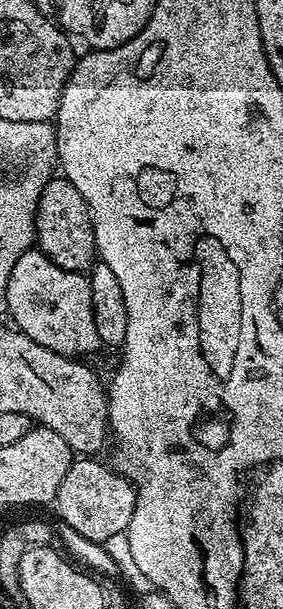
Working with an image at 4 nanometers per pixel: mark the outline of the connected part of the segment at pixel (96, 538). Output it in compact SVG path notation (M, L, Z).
M80 457L70 465L66 477L62 477L62 485L58 485L58 493L54 500L54 508L60 514L60 519L76 535L96 545L102 545L114 533L125 533L130 525L130 517L134 517L134 505L136 504L136 489L132 482L113 469L107 462L99 463L96 457Z

